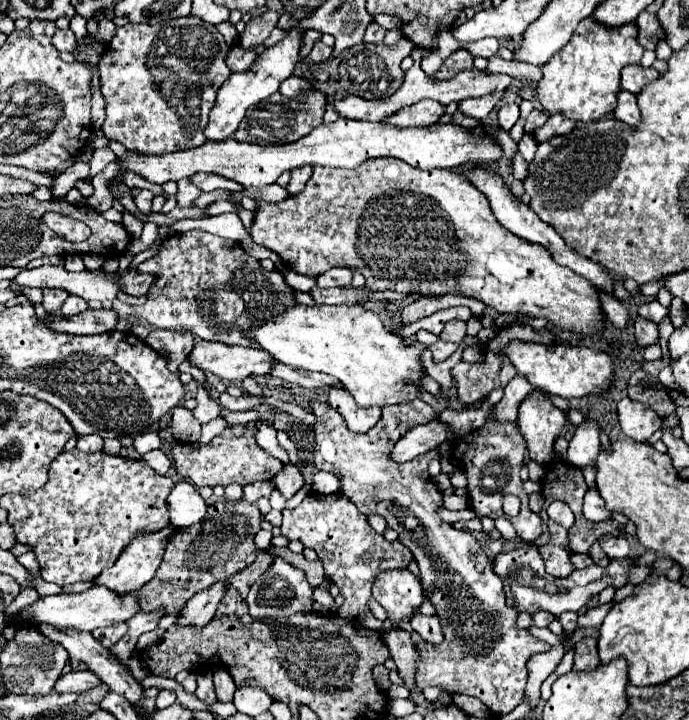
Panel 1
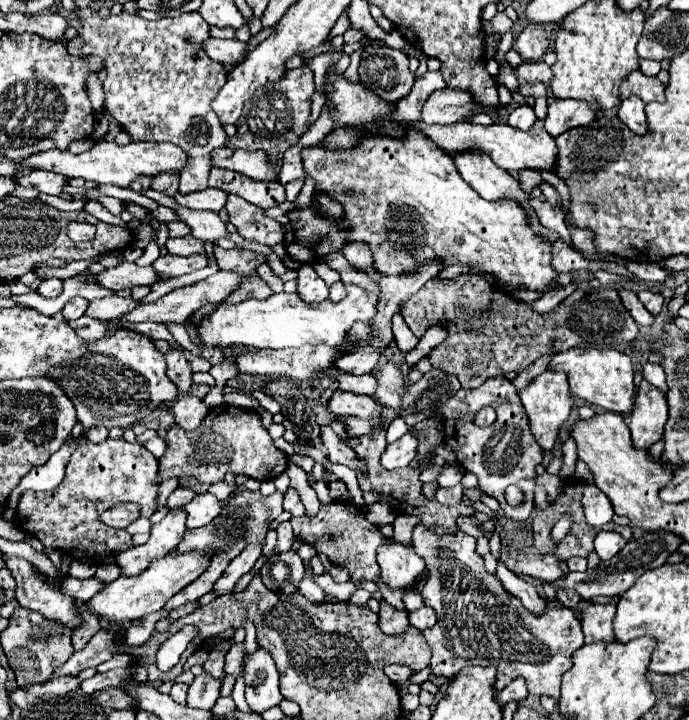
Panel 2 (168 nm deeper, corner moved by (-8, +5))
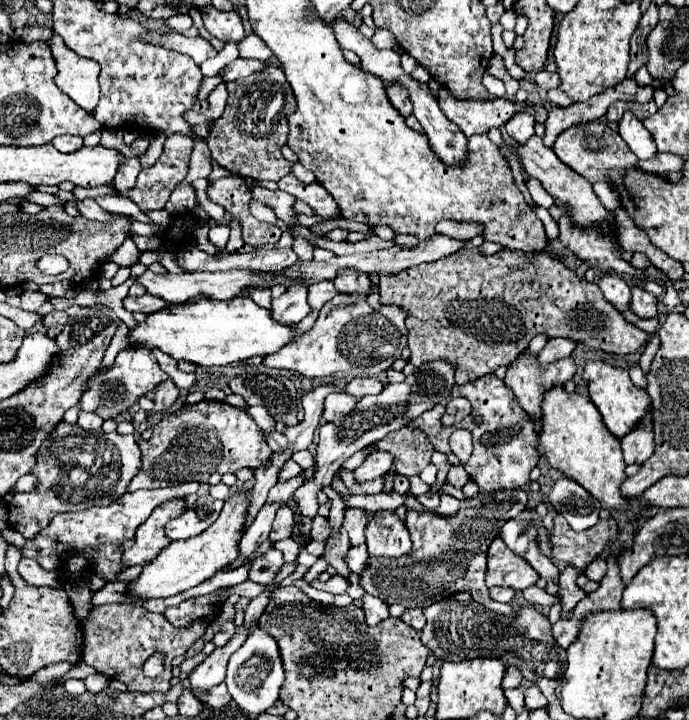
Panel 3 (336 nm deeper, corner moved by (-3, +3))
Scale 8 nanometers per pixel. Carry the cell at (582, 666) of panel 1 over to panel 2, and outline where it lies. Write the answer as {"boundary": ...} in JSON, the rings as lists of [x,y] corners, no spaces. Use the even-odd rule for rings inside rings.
{"boundary":[[[586,605],[580,611],[580,625],[584,631],[584,643],[612,641],[612,619],[616,615],[616,605]]]}

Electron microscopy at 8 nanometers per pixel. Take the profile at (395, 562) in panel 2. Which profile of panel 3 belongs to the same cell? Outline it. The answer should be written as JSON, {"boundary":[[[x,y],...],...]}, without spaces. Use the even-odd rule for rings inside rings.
{"boundary":[[[377,511],[367,523],[367,547],[373,557],[401,557],[411,551],[409,531],[395,511]]]}

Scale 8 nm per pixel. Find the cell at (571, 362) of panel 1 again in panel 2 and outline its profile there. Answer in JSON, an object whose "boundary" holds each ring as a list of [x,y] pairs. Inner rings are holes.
{"boundary":[[[568,349],[550,361],[552,371],[564,371],[570,379],[570,393],[588,405],[602,407],[612,413],[632,413],[636,403],[634,369],[628,355],[614,349]]]}

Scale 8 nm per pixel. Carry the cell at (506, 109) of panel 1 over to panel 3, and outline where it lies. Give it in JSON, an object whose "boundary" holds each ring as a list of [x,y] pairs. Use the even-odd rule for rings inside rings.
{"boundary":[[[517,111],[509,123],[505,123],[505,131],[511,139],[519,141],[519,143],[525,143],[535,131],[533,131],[533,125],[535,125],[535,117],[527,111]]]}

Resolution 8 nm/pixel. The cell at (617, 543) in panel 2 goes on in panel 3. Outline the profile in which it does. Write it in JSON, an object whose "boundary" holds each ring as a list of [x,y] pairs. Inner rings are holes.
{"boundary":[[[601,555],[585,569],[585,575],[593,581],[601,581],[605,573],[607,573],[607,557],[601,557]]]}

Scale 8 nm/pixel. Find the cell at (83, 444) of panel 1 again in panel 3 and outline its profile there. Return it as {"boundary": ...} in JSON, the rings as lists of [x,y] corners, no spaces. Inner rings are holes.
{"boundary":[[[79,413],[79,421],[77,423],[85,431],[99,431],[103,419],[99,419],[99,415],[93,415],[93,413]]]}

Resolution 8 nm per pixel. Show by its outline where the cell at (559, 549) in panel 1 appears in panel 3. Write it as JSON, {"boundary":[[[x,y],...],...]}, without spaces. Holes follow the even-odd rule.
{"boundary":[[[499,537],[491,541],[487,561],[487,587],[505,585],[513,589],[527,589],[539,579],[539,573],[523,557],[515,555]]]}

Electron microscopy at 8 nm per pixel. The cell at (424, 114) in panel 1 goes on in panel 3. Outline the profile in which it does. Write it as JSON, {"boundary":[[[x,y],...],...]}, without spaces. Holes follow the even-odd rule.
{"boundary":[[[445,87],[437,93],[439,107],[451,119],[457,123],[467,137],[475,133],[487,133],[491,127],[505,125],[513,113],[517,111],[515,103],[511,99],[487,99],[487,101],[473,101],[473,99],[455,99],[451,91],[445,91]]]}

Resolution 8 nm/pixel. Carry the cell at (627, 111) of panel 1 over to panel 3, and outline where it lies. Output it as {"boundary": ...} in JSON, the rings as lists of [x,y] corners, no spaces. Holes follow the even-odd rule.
{"boundary":[[[625,113],[623,119],[617,123],[617,131],[639,159],[651,159],[655,155],[657,147],[651,139],[651,133],[643,127],[639,119],[635,119],[635,115]]]}

